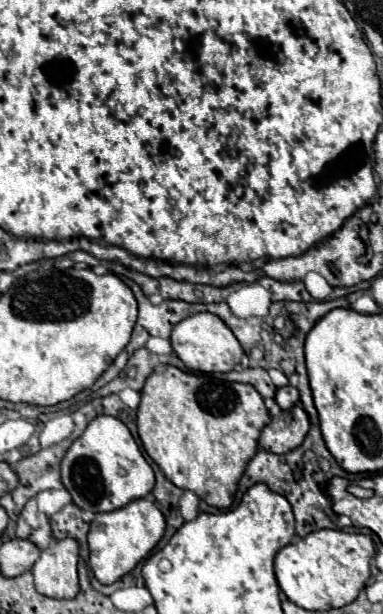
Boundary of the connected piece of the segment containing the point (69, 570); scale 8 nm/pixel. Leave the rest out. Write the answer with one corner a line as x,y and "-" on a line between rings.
72,538
52,542
32,566
34,586
48,598
74,598
78,594
78,542

